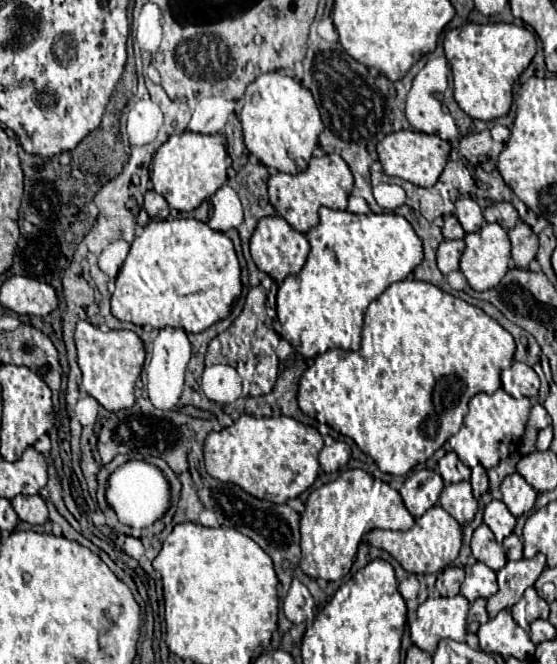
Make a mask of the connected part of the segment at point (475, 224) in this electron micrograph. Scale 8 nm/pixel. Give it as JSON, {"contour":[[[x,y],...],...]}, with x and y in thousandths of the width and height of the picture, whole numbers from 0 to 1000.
{"contour":[[[824,297],[817,303],[817,312],[820,312],[817,315],[817,327],[824,330],[824,336],[835,345],[835,351],[849,351],[849,348],[864,345],[864,339],[871,336],[871,330],[867,330],[867,321],[864,321],[864,315],[860,315],[860,309],[856,309],[853,300],[846,300],[846,297]]]}

